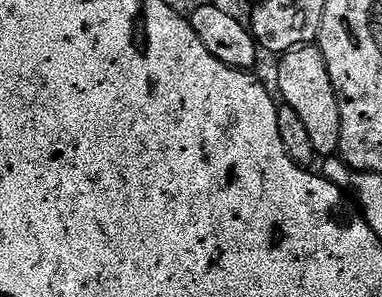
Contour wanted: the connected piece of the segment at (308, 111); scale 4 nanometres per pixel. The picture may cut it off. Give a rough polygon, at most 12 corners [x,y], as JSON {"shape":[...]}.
{"shape":[[319,46],[279,56],[276,87],[317,156],[340,150],[338,97]]}

